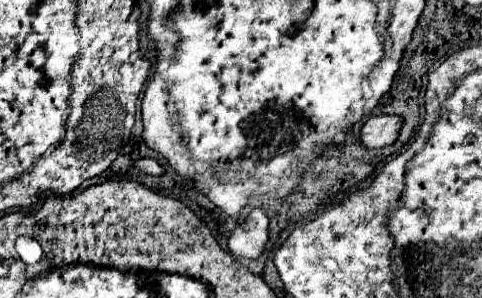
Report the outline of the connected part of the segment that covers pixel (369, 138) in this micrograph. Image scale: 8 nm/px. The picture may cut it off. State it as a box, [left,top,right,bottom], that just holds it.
[362,114,402,148]

